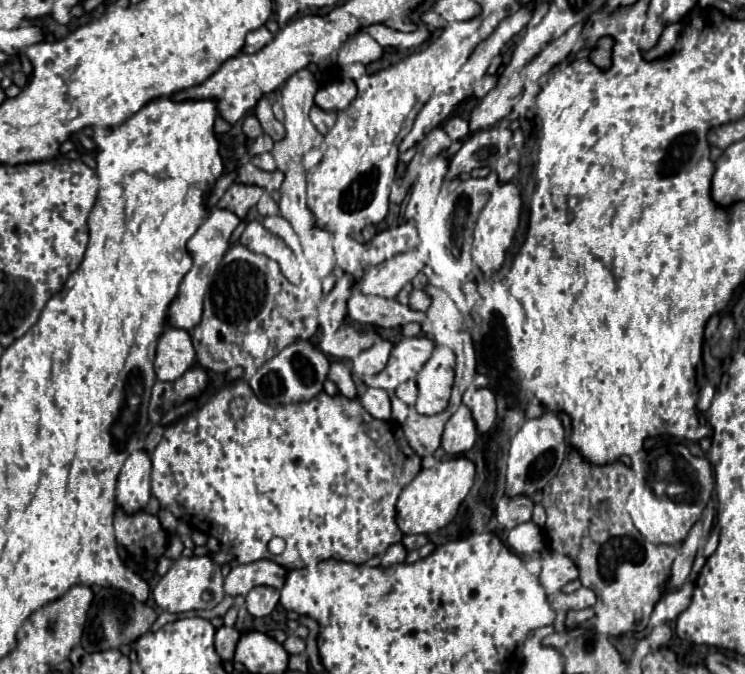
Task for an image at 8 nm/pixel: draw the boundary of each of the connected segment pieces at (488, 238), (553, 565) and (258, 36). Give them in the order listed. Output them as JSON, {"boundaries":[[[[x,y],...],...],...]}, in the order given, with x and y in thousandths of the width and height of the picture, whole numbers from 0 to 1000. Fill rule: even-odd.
{"boundaries":[[[[677,272],[666,283],[658,286],[658,295],[655,295],[652,307],[647,310],[647,316],[639,328],[636,361],[634,361],[634,384],[650,405],[660,405],[660,402],[668,402],[674,396],[679,372],[687,364],[687,355],[693,349],[699,313],[698,283],[690,272]]],[[[749,823],[741,829],[728,832],[728,847],[725,847],[725,865],[741,877],[754,874],[760,865],[776,859],[776,841],[768,829],[760,823]]],[[[349,40],[349,43],[338,46],[338,49],[333,49],[330,67],[328,67],[328,79],[344,79],[344,76],[349,76],[352,70],[357,70],[365,61],[365,55],[368,52],[357,40]]]]}

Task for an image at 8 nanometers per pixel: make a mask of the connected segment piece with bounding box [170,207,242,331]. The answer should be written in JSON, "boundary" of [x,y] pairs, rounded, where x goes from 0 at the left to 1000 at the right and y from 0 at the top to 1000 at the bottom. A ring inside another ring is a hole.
{"boundary":[[[287,307],[282,322],[268,334],[268,340],[258,349],[258,355],[252,358],[252,372],[258,375],[258,384],[260,384],[260,396],[252,402],[252,408],[244,414],[242,420],[242,438],[236,441],[236,450],[231,450],[231,473],[228,473],[228,482],[234,485],[242,485],[242,488],[260,488],[263,479],[268,479],[268,467],[271,467],[271,447],[274,447],[279,429],[282,427],[282,420],[287,414],[290,407],[290,399],[298,387],[298,381],[303,378],[303,372],[309,369],[309,352],[314,346],[314,340],[319,337],[325,325],[306,313],[306,310],[293,310]]]}

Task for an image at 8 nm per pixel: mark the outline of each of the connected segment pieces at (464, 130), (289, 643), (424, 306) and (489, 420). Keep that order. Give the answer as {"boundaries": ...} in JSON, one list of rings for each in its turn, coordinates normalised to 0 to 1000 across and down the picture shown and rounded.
{"boundaries":[[[[607,171],[596,182],[596,191],[601,194],[601,200],[607,203],[607,209],[617,209],[631,199],[630,184],[626,177],[617,174],[616,171]]],[[[389,942],[389,945],[381,951],[381,960],[384,960],[384,966],[387,966],[389,972],[395,972],[395,969],[408,969],[408,963],[411,963],[408,951],[405,951],[403,945],[397,945],[397,942]]],[[[556,429],[550,435],[550,455],[558,458],[558,461],[574,461],[580,450],[580,441],[572,435],[572,432],[564,432],[564,429]]],[[[631,571],[620,586],[620,598],[626,604],[631,604],[644,642],[652,642],[663,631],[663,625],[666,625],[666,592],[663,592],[663,583],[658,577],[652,577],[652,574],[639,577],[636,571]]]]}

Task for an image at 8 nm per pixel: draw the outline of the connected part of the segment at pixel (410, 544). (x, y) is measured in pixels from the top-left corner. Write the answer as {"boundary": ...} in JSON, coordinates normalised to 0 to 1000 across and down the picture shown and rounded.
{"boundary":[[[545,794],[542,803],[540,803],[545,818],[558,818],[558,815],[564,815],[572,806],[574,806],[574,800],[569,794]]]}

